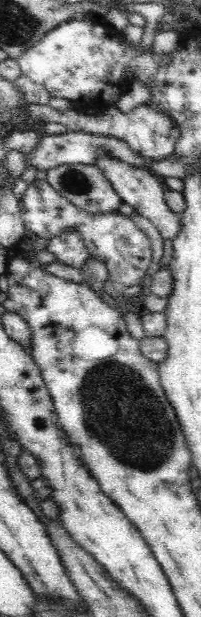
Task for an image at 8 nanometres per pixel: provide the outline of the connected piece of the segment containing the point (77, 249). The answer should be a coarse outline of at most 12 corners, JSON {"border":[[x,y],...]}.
{"border":[[73,229],[54,236],[46,249],[58,262],[80,270],[89,258]]}

